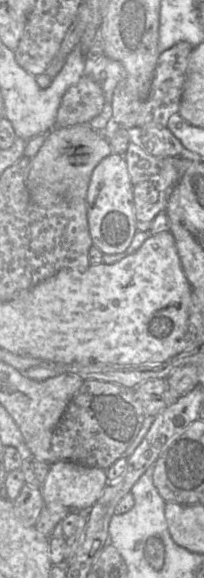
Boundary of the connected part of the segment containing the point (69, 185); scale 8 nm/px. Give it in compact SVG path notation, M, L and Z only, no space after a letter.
M88 124L53 128L28 167L26 187L31 200L40 207L48 208L65 200L85 199L94 168L110 154L112 150L106 134Z

